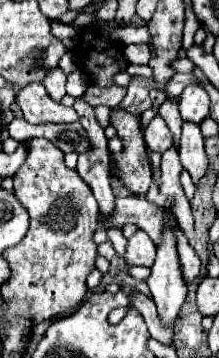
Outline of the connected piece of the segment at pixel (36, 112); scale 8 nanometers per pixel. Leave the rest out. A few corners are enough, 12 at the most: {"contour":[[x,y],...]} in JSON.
{"contour":[[29,85],[17,104],[29,123],[75,123],[73,107]]}

